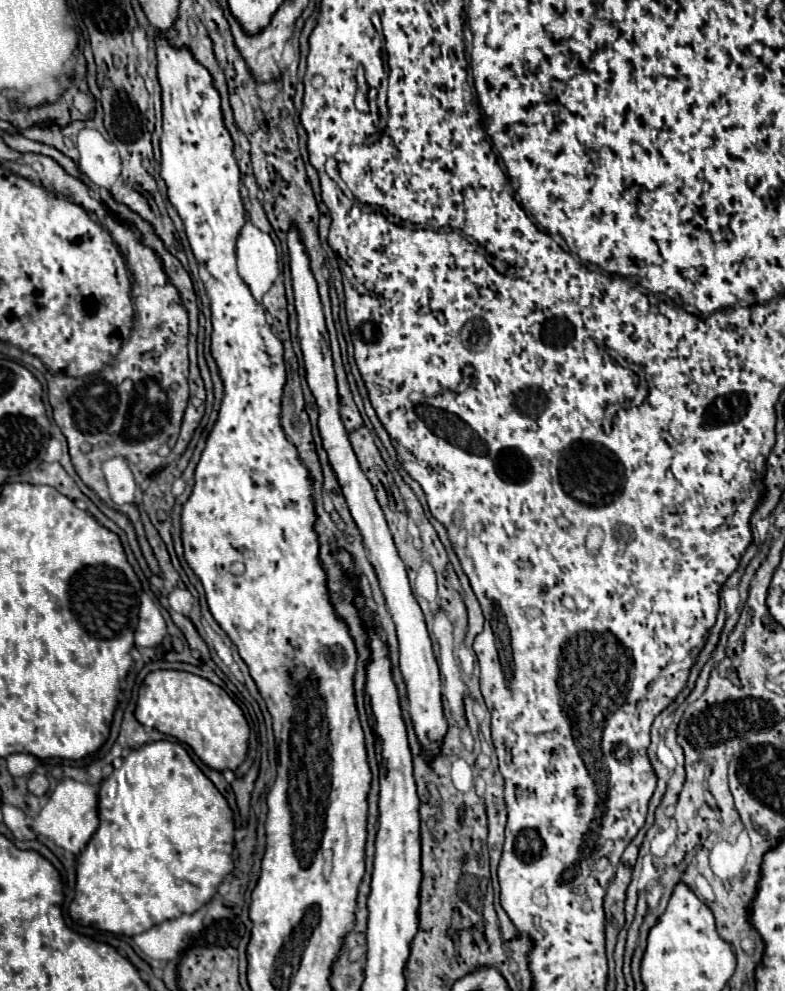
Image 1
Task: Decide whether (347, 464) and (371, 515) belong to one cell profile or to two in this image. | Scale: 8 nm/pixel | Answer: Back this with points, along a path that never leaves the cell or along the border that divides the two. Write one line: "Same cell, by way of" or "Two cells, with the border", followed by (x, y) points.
Same cell, by way of (354, 492)

